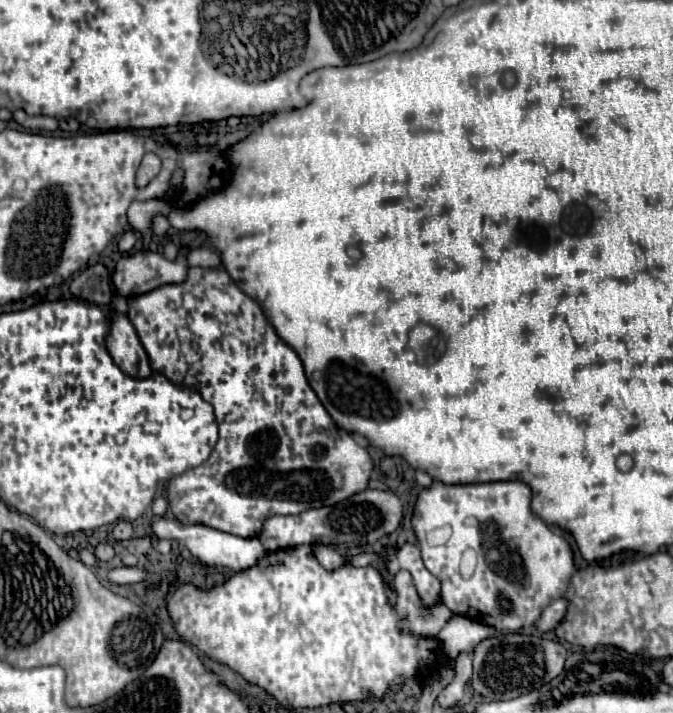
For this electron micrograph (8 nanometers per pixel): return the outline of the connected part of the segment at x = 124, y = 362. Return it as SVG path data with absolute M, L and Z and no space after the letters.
M109 314L109 318L113 324L107 338L107 348L113 356L113 362L131 378L149 378L149 356L139 342L139 336L129 318L125 314Z

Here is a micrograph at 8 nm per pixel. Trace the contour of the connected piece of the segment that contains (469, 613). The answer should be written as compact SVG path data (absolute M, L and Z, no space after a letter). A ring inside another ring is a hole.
M511 480L511 482L489 482L489 484L455 484L455 486L451 486L451 484L441 484L441 482L433 482L431 488L425 488L425 490L419 494L419 498L417 498L417 502L415 502L412 528L415 536L417 536L417 540L419 540L421 556L423 556L423 562L425 562L425 566L427 566L427 570L429 570L431 574L435 574L435 576L439 578L439 582L441 582L441 598L443 598L443 604L445 604L449 610L453 610L455 614L465 616L465 618L469 618L469 620L475 620L475 622L479 622L479 624L493 626L493 628L497 628L499 632L517 632L517 630L535 626L535 624L539 622L539 618L541 618L541 612L543 612L553 600L561 598L561 596L567 592L569 582L571 582L571 576L577 572L575 562L573 562L573 550L571 550L571 546L569 546L569 542L567 542L565 538L553 534L553 532L549 530L549 526L547 526L541 518L537 518L537 516L531 512L529 502L531 502L531 490L529 490L527 484L523 484L523 482L519 482L519 480ZM467 518L475 518L475 520L477 520L477 526L471 528L473 532L467 534L467 546L475 546L475 548L479 550L479 554L481 554L479 566L477 566L477 570L475 570L475 574L473 574L471 578L463 578L461 572L459 572L459 560L461 560L461 550L463 550L459 544L433 544L433 542L427 540L427 534L429 534L429 532L433 532L433 530L437 530L437 528L441 528L441 526L457 526L457 524L463 524L463 526L465 526L465 520L467 520Z

